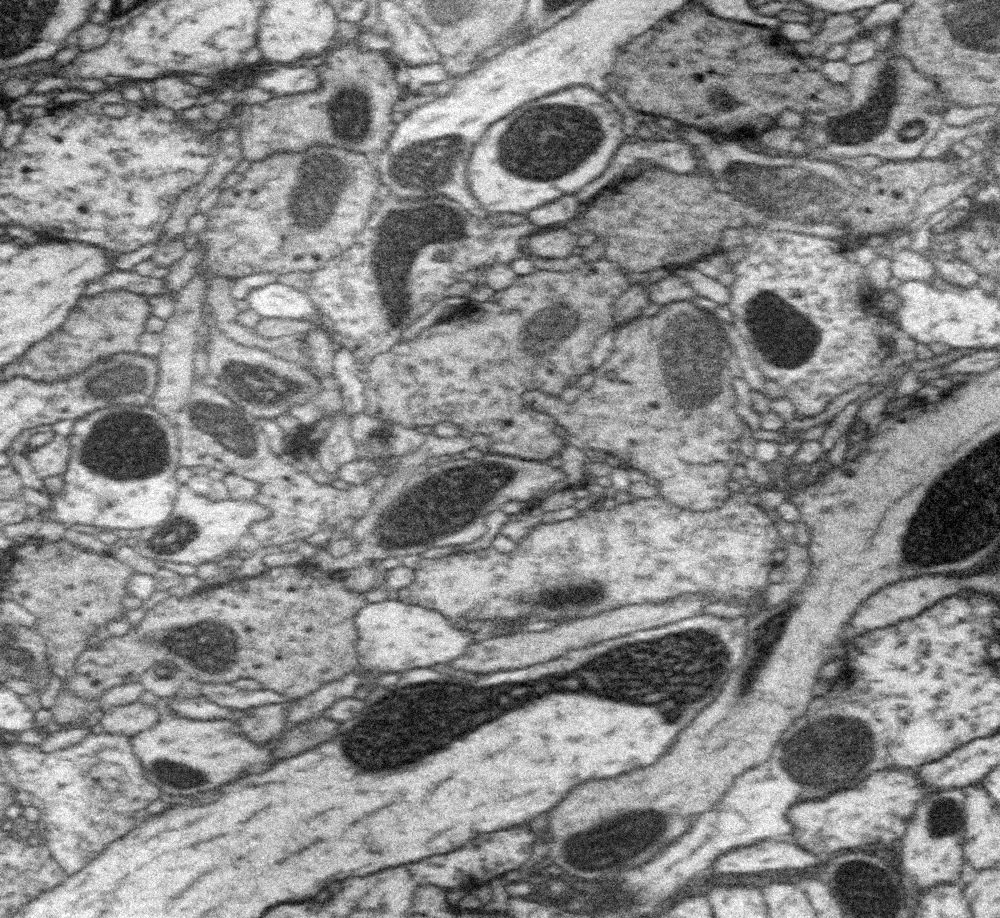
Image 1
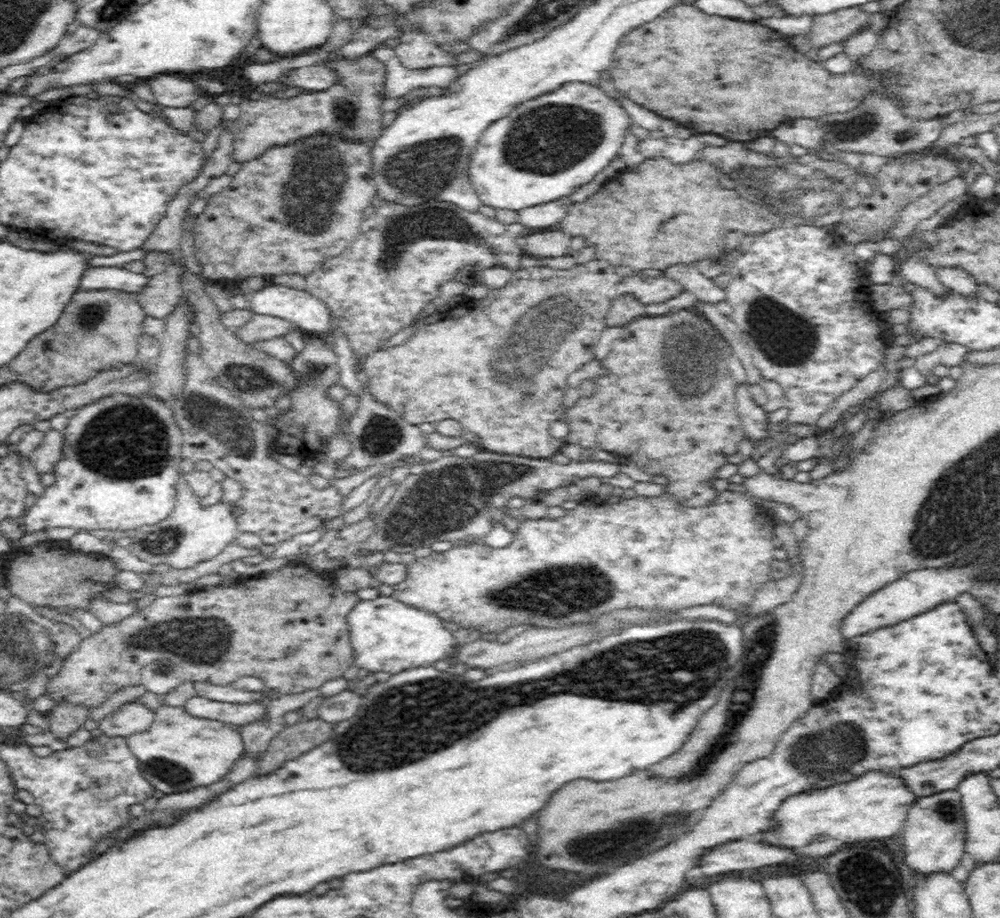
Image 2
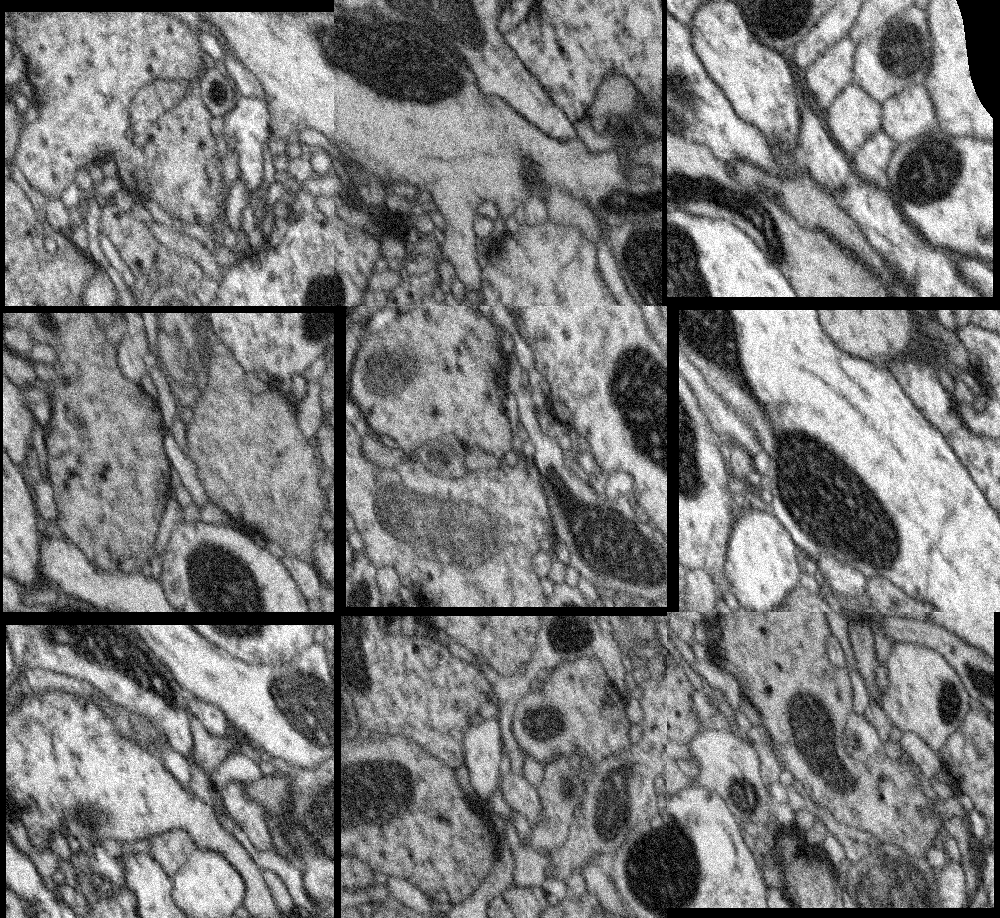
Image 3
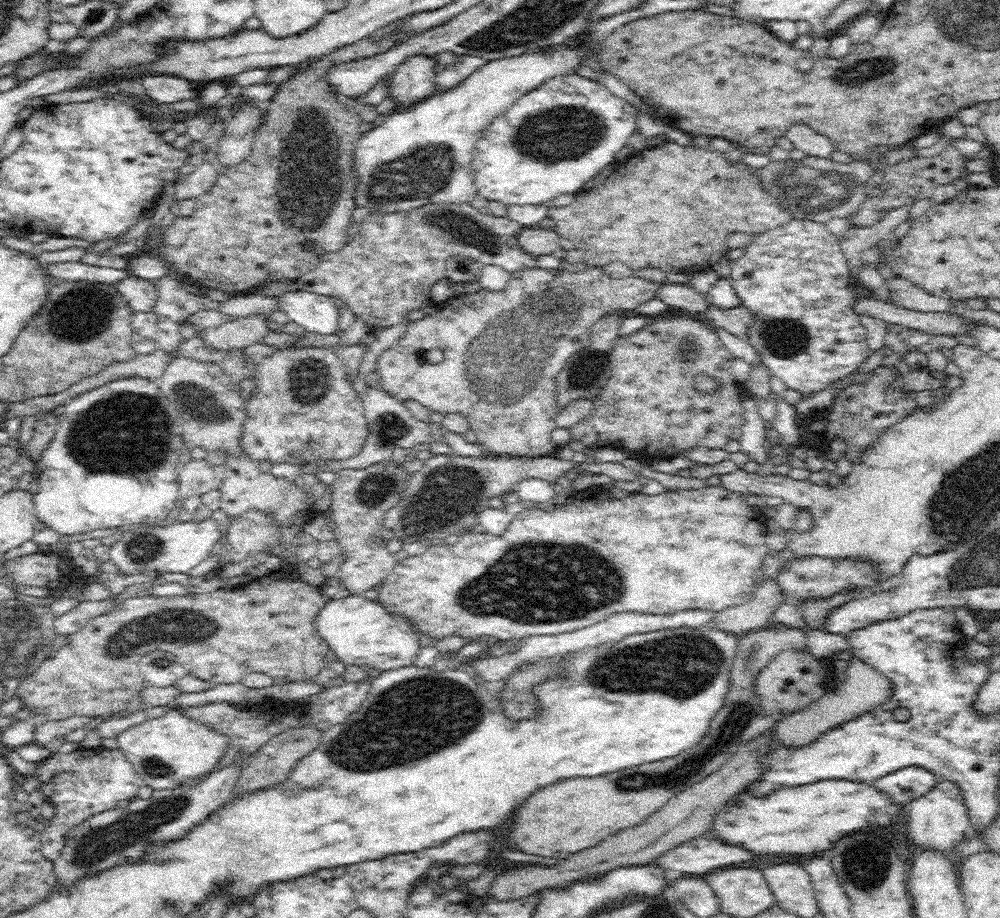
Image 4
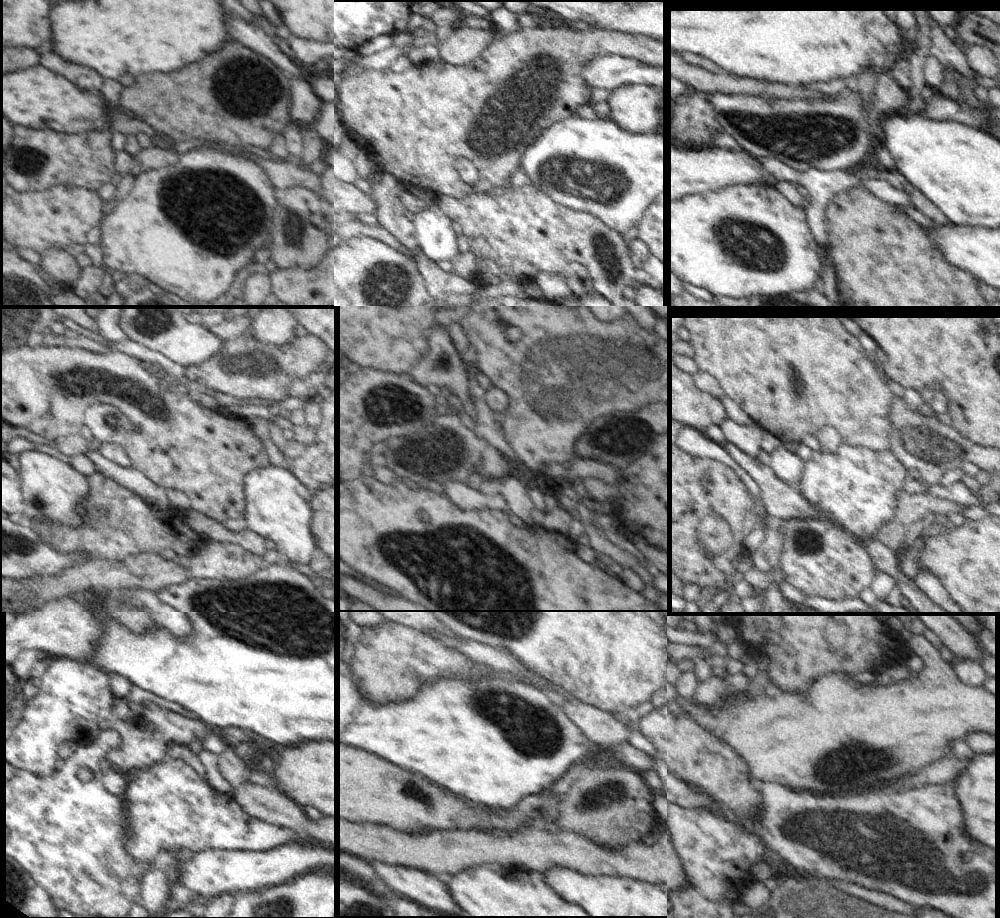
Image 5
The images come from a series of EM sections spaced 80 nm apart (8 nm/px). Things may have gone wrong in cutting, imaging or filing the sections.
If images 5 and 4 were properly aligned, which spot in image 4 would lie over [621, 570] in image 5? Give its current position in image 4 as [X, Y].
[660, 482]

